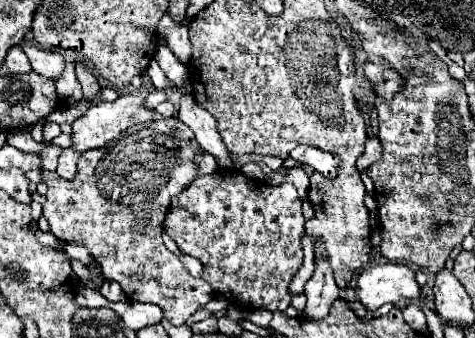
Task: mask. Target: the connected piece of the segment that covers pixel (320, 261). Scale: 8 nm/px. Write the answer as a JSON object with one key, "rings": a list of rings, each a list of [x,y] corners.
{"rings":[[[316,246],[314,254],[316,254],[316,270],[314,276],[304,286],[304,296],[308,298],[304,314],[312,320],[322,320],[324,316],[328,316],[332,302],[340,296],[340,290],[334,282],[332,270],[328,268],[324,246]]]}

